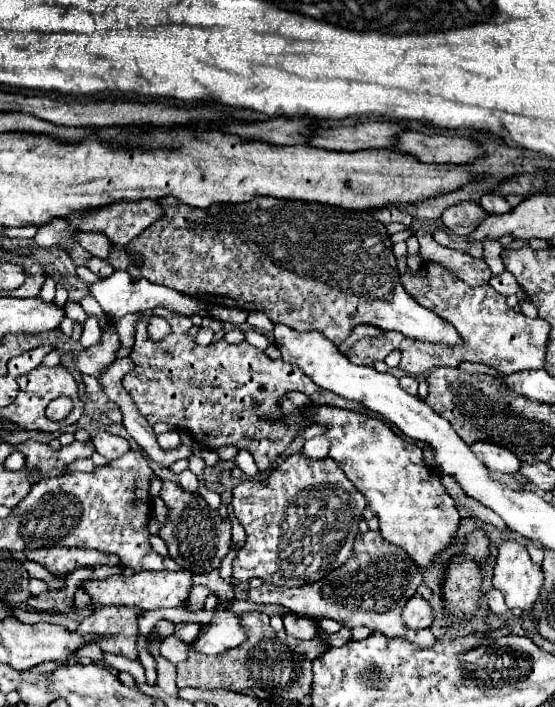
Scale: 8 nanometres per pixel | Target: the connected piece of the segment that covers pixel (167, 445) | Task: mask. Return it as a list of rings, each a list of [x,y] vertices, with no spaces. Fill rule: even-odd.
[[[177,429],[167,431],[167,433],[159,435],[157,439],[159,439],[159,445],[161,445],[163,449],[173,449],[173,447],[177,447],[177,445],[181,443],[181,439],[179,439],[179,431],[177,431]]]

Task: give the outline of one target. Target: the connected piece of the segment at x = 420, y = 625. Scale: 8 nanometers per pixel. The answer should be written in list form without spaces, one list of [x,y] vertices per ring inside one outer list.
[[[415,595],[403,607],[403,619],[409,629],[425,629],[431,627],[435,615],[429,601],[425,601],[421,595]]]

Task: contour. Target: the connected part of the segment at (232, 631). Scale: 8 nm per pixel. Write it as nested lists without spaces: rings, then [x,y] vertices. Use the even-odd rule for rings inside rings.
[[[219,597],[217,612],[207,629],[201,631],[201,635],[189,643],[193,649],[205,655],[217,655],[225,653],[229,649],[235,649],[237,645],[243,645],[247,641],[245,627],[241,625],[239,615],[229,611],[229,599]]]

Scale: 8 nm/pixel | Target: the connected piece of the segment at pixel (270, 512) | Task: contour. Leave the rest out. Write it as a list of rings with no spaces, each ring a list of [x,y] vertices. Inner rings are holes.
[[[301,449],[295,451],[271,471],[269,485],[261,485],[255,479],[245,479],[233,489],[231,507],[247,533],[245,547],[233,559],[233,577],[241,583],[249,583],[253,577],[259,577],[277,587],[303,587],[319,581],[351,557],[353,539],[359,533],[357,525],[363,519],[365,505],[365,497],[355,489],[331,457],[309,461]]]

